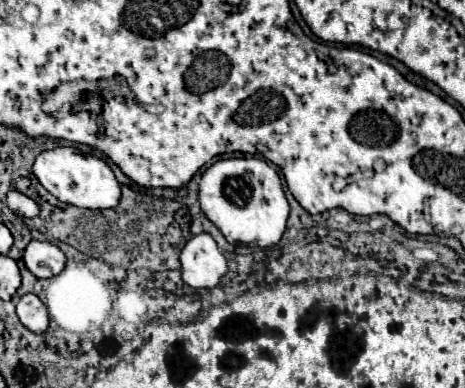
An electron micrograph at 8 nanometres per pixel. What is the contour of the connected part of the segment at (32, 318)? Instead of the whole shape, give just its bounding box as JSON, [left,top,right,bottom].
[16,293,48,333]

